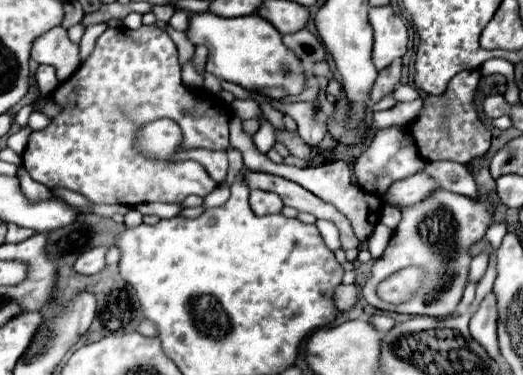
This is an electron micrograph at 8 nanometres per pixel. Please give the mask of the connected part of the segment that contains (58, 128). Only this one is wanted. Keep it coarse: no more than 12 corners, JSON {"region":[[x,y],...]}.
{"region":[[157,25],[107,29],[51,95],[23,167],[91,203],[181,203],[217,183],[153,161],[139,125],[227,149],[227,105],[181,81]]}

